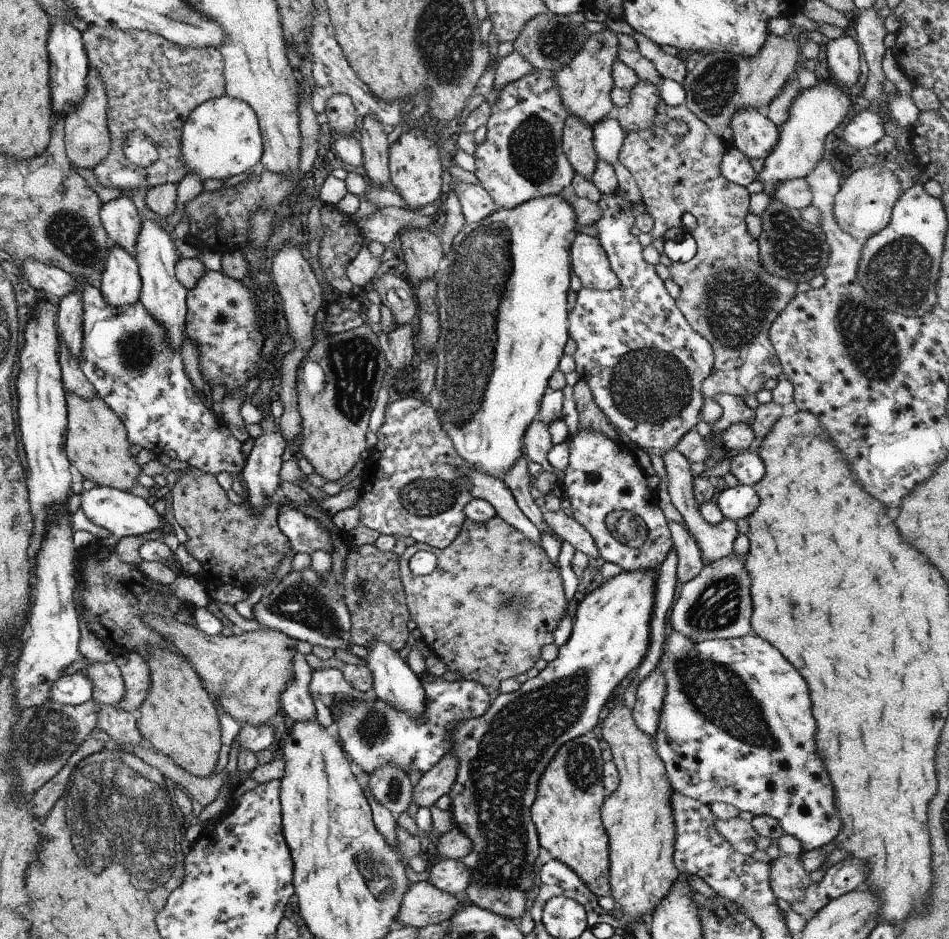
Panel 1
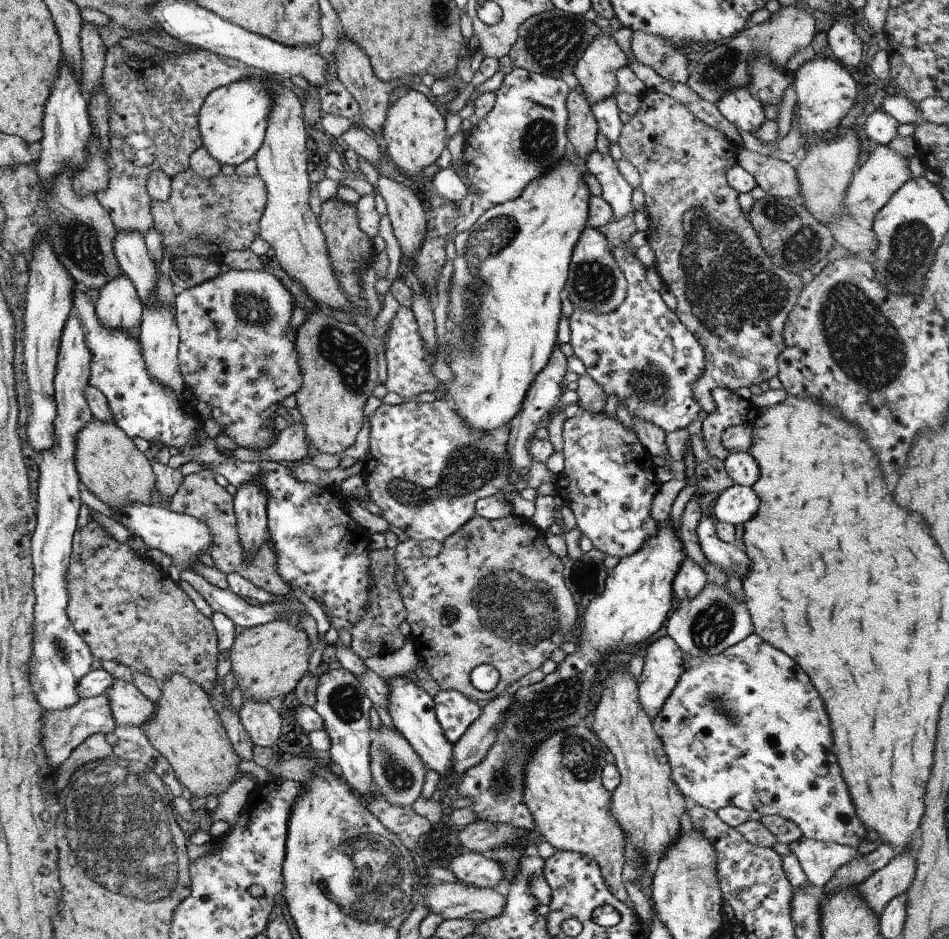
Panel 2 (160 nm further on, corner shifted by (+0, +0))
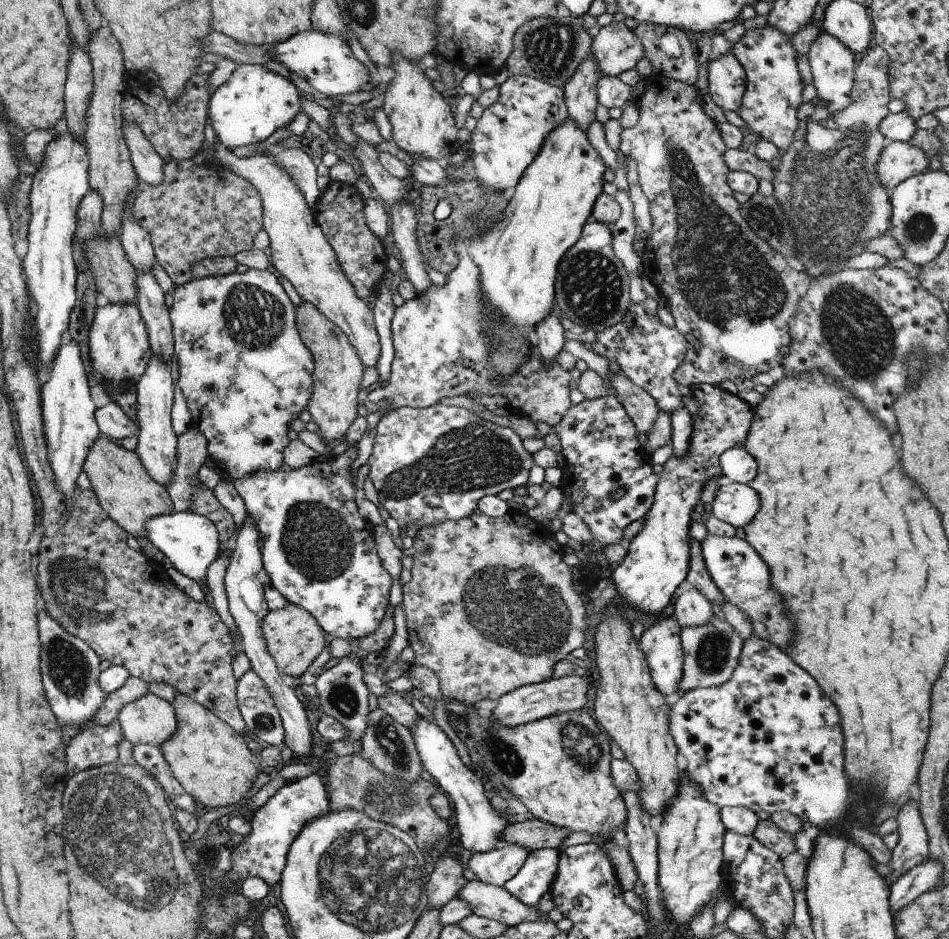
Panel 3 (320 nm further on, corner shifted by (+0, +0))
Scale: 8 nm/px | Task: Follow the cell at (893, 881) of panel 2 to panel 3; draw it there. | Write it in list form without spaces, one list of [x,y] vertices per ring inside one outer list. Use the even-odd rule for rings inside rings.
[[[911,799],[909,802],[905,802],[904,805],[901,805],[901,808],[897,811],[895,820],[897,823],[896,833],[898,834],[898,841],[891,850],[892,857],[887,865],[887,868],[892,871],[889,875],[886,874],[883,877],[888,886],[913,865],[918,865],[928,858],[928,838],[925,827],[920,819],[918,802]]]

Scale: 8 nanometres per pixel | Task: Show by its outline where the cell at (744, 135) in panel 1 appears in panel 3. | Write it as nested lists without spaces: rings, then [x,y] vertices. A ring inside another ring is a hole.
[[[729,51],[718,55],[707,65],[707,94],[723,111],[736,112],[745,90],[744,70]]]

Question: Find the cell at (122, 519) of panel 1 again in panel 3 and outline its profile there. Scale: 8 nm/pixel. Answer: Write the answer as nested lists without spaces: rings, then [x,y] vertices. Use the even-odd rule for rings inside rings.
[[[192,510],[180,513],[171,512],[150,518],[144,524],[144,536],[170,560],[179,574],[195,580],[203,588],[205,602],[213,608],[209,590],[202,582],[205,581],[207,566],[221,552],[222,543],[215,525],[206,516],[194,513]]]

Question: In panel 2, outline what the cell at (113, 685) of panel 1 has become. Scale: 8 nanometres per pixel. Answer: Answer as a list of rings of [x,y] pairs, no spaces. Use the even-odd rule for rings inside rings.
[[[115,679],[105,694],[117,726],[139,727],[154,715],[156,704],[142,695],[133,683]]]

